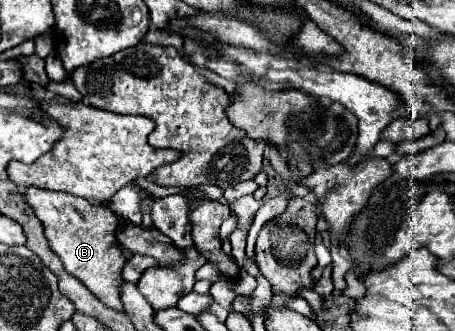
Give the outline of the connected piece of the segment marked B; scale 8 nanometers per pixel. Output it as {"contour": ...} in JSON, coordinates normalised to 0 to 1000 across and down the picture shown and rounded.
{"contour":[[[59,568],[55,598],[99,689],[99,713],[116,761],[134,779],[143,816],[169,834],[235,931],[270,937],[266,918],[266,810],[275,773],[257,731],[257,653],[187,598],[143,580],[99,580],[90,568]]]}

